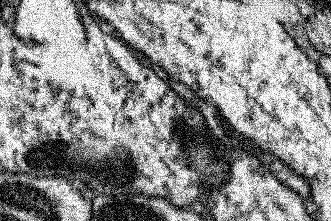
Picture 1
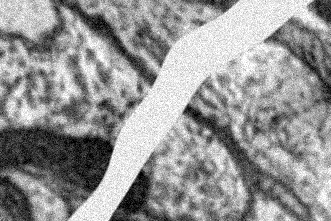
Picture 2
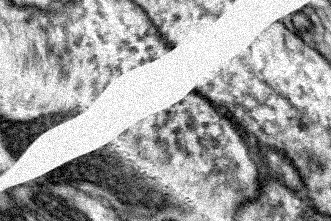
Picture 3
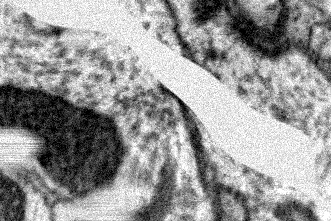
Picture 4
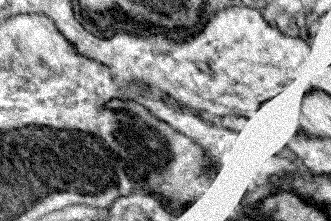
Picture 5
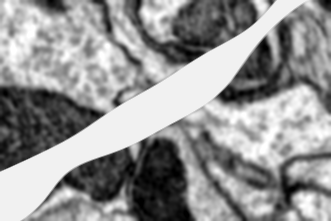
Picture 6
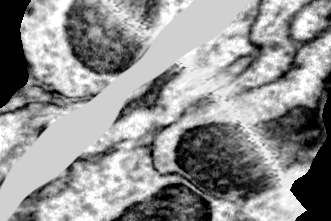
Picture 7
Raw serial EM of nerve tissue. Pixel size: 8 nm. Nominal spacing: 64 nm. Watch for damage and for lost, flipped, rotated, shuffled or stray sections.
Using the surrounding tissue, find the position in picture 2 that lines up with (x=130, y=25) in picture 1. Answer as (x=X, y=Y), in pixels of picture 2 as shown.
(x=100, y=14)

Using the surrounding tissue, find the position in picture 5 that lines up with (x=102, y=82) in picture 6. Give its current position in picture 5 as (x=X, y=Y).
(x=75, y=101)

